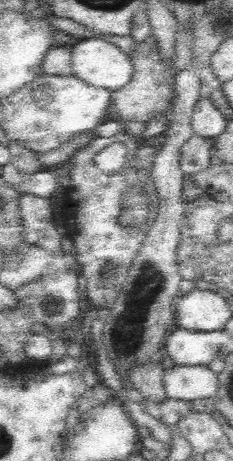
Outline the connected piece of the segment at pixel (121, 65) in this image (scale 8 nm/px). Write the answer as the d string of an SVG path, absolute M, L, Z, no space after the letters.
M82 36L72 48L72 72L94 88L116 92L130 82L134 66L118 46L96 36Z

